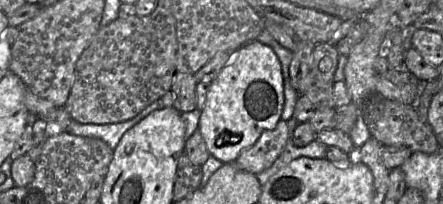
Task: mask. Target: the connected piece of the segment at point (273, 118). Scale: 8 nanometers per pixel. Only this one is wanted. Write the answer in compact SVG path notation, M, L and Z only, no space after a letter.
M255 40L231 53L231 58L211 82L199 119L199 130L211 155L223 163L235 162L240 153L255 144L263 131L272 130L284 108L284 84L281 63L269 45Z

